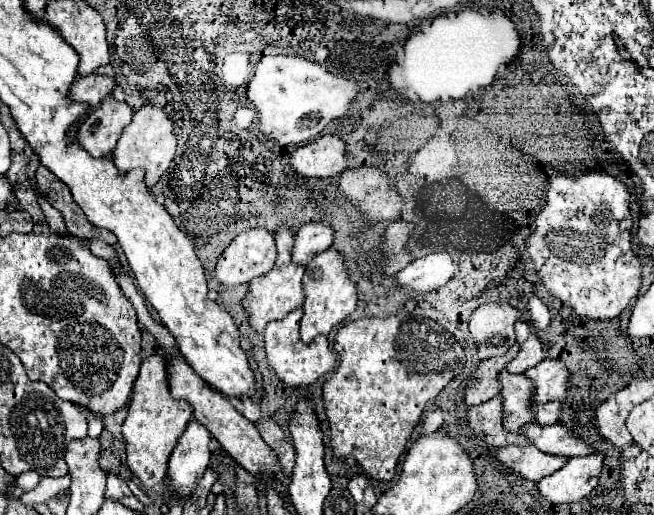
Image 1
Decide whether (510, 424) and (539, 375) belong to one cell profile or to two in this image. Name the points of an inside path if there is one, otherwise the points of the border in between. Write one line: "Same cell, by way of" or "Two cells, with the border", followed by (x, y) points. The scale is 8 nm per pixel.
Two cells, with the border (522, 374), (522, 376), (524, 376), (526, 380), (529, 380), (532, 383), (532, 393), (529, 398), (529, 408), (533, 414), (532, 422)

